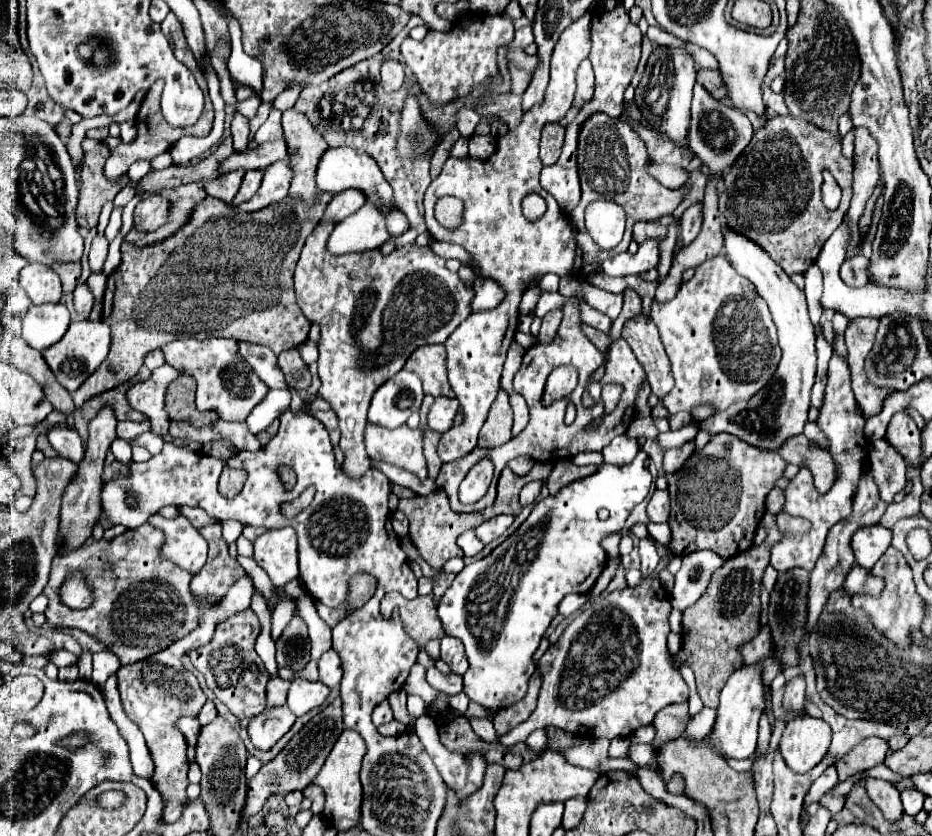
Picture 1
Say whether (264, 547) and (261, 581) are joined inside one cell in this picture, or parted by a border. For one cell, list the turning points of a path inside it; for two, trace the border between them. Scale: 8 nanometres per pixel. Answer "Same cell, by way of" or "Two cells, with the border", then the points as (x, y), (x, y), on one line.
Two cells, with the border (253, 557), (257, 565), (269, 575), (269, 579), (271, 579), (277, 591)

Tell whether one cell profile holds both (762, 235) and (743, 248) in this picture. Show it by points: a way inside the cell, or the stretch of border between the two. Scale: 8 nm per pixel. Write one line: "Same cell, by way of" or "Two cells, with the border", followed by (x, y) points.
Two cells, with the border (724, 228), (732, 228), (733, 231), (740, 232), (747, 239), (753, 240), (790, 276)

